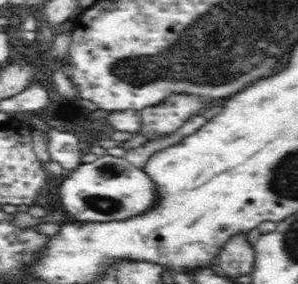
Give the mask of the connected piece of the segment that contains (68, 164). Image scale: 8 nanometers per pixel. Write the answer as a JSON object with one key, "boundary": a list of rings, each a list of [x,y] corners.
{"boundary":[[[50,129],[47,139],[47,151],[50,159],[59,163],[65,170],[72,171],[83,164],[83,145],[73,131],[65,132]]]}

